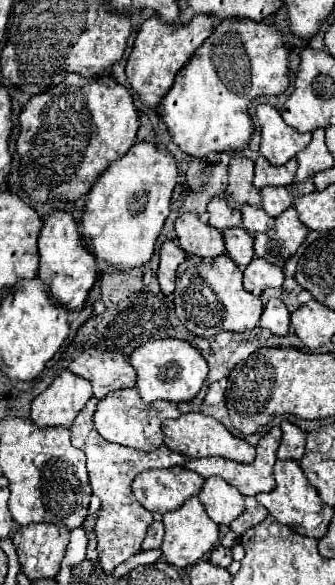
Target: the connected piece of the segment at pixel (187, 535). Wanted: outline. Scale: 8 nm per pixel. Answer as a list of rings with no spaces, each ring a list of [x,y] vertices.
[[[194,496],[186,502],[186,506],[182,506],[180,510],[174,510],[174,512],[166,512],[162,516],[162,522],[164,522],[164,542],[160,546],[164,558],[168,564],[176,566],[176,568],[186,568],[186,566],[192,566],[196,564],[198,560],[202,560],[218,542],[220,538],[220,530],[218,526],[210,520],[210,516],[206,514],[204,506],[200,504],[200,500]]]

